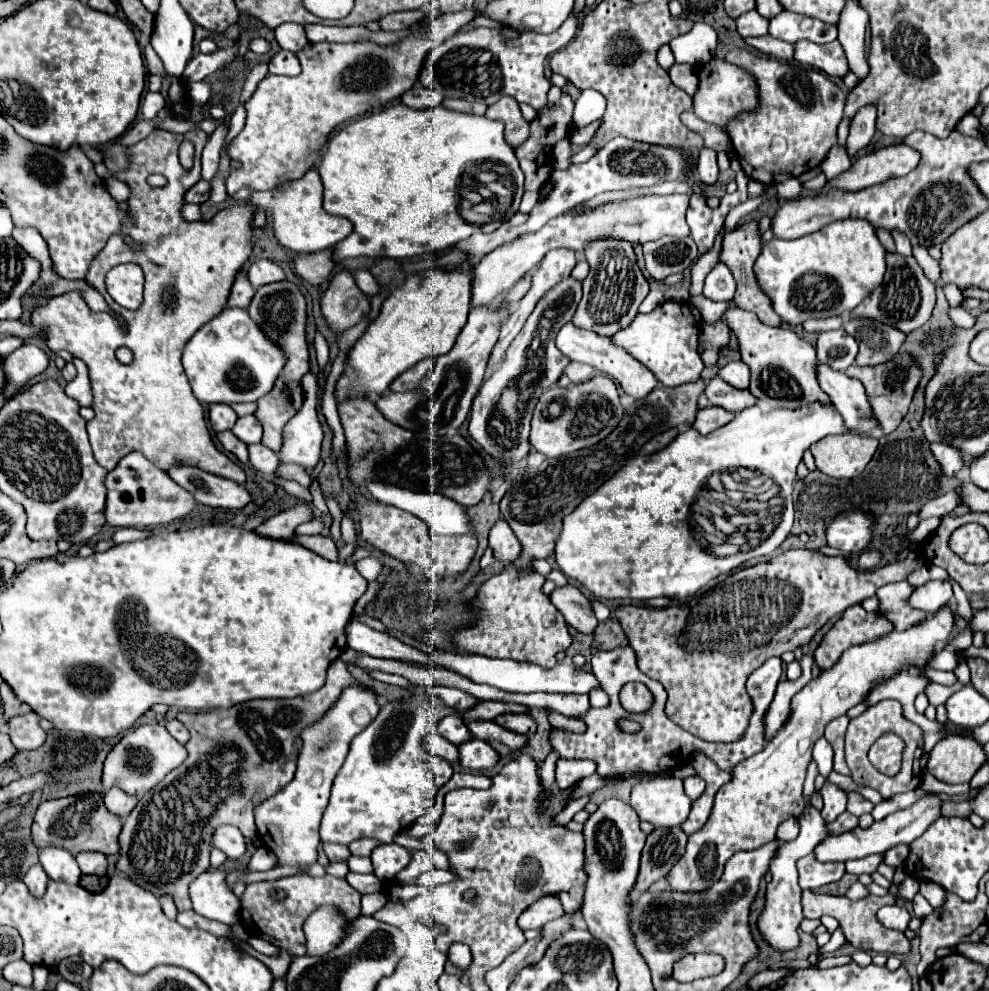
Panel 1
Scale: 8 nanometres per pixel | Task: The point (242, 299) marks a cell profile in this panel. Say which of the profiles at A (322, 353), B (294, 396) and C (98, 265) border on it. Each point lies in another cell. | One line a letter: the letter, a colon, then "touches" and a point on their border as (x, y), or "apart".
A: apart
B: touches (252, 299)
C: touches (231, 287)

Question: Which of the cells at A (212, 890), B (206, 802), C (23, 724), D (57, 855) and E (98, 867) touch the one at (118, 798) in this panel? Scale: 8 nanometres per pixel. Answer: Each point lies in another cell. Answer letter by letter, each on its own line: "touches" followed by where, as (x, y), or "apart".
A: apart
B: touches (132, 809)
C: apart
D: apart
E: apart

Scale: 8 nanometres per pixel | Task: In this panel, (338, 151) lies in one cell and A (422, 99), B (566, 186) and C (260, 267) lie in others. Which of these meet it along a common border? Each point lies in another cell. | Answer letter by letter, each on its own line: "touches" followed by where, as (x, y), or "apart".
A: touches (420, 108)
B: touches (467, 238)
C: apart

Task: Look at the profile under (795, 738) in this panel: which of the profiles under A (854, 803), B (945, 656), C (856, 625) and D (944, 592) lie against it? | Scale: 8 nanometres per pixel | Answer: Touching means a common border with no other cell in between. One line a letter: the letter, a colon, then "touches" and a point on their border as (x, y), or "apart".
A: apart
B: touches (935, 654)
C: touches (856, 645)
D: touches (940, 607)

